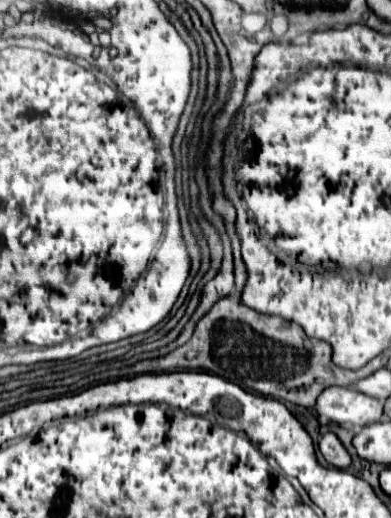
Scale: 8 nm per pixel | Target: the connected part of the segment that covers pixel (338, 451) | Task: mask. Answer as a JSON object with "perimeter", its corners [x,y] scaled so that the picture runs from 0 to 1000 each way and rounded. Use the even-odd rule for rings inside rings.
{"perimeter":[[[839,832],[818,844],[813,863],[844,898],[854,898],[864,905],[885,905],[895,898],[895,878],[890,878],[885,863],[870,855],[870,847],[849,832]]]}

